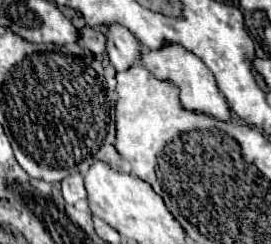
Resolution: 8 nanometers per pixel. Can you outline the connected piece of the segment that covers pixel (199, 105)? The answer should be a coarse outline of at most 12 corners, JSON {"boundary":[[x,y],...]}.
{"boundary":[[177,42],[141,64],[181,88],[183,108],[231,118],[209,68]]}

